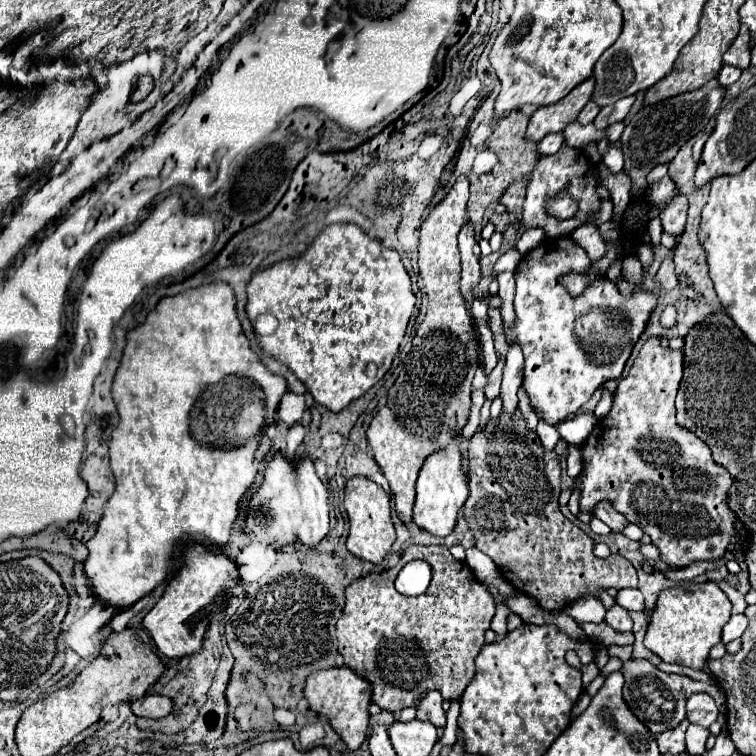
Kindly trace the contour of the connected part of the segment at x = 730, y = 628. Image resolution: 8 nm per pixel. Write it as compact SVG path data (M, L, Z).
M734 613L722 631L722 643L730 643L734 639L740 639L742 633L746 631L746 627L748 627L748 617L744 613Z

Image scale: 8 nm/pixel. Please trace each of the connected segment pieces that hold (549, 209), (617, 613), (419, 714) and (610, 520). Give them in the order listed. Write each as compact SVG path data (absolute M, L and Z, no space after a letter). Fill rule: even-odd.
M556 193L546 201L546 213L556 219L572 219L578 211L578 203L568 193Z
M614 603L608 611L606 611L606 617L604 621L618 633L626 633L626 631L632 631L632 619L628 617L628 611L622 609L618 603Z
M430 691L416 707L416 719L430 721L436 727L446 727L446 713L442 709L440 691Z
M600 503L594 509L594 517L598 517L600 521L604 521L614 533L622 533L622 529L628 525L628 521L610 503Z

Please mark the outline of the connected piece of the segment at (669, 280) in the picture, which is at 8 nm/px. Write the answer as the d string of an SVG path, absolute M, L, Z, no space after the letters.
M670 255L664 257L664 261L662 261L662 265L660 265L658 273L656 273L656 281L666 291L670 291L670 289L676 287L678 281L676 281L676 275L674 275L674 263L672 263L672 257Z

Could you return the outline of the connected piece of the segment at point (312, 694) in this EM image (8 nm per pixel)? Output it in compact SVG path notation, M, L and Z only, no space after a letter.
M334 667L326 671L314 671L306 679L304 697L310 703L310 709L318 715L328 717L332 729L340 735L340 739L346 743L350 751L356 751L368 733L368 707L372 703L370 695L370 683L364 681L356 671L350 667Z

